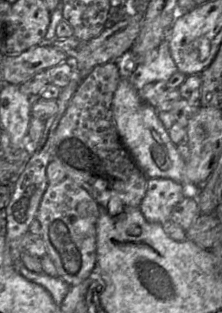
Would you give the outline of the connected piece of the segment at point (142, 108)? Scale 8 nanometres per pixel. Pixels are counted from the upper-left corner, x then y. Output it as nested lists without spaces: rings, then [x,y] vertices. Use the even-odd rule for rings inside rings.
[[[121,77],[113,97],[113,117],[124,147],[135,164],[148,178],[168,178],[183,185],[184,196],[198,198],[200,187],[187,176],[187,163],[177,151],[168,130],[152,105],[141,99],[128,77]]]

